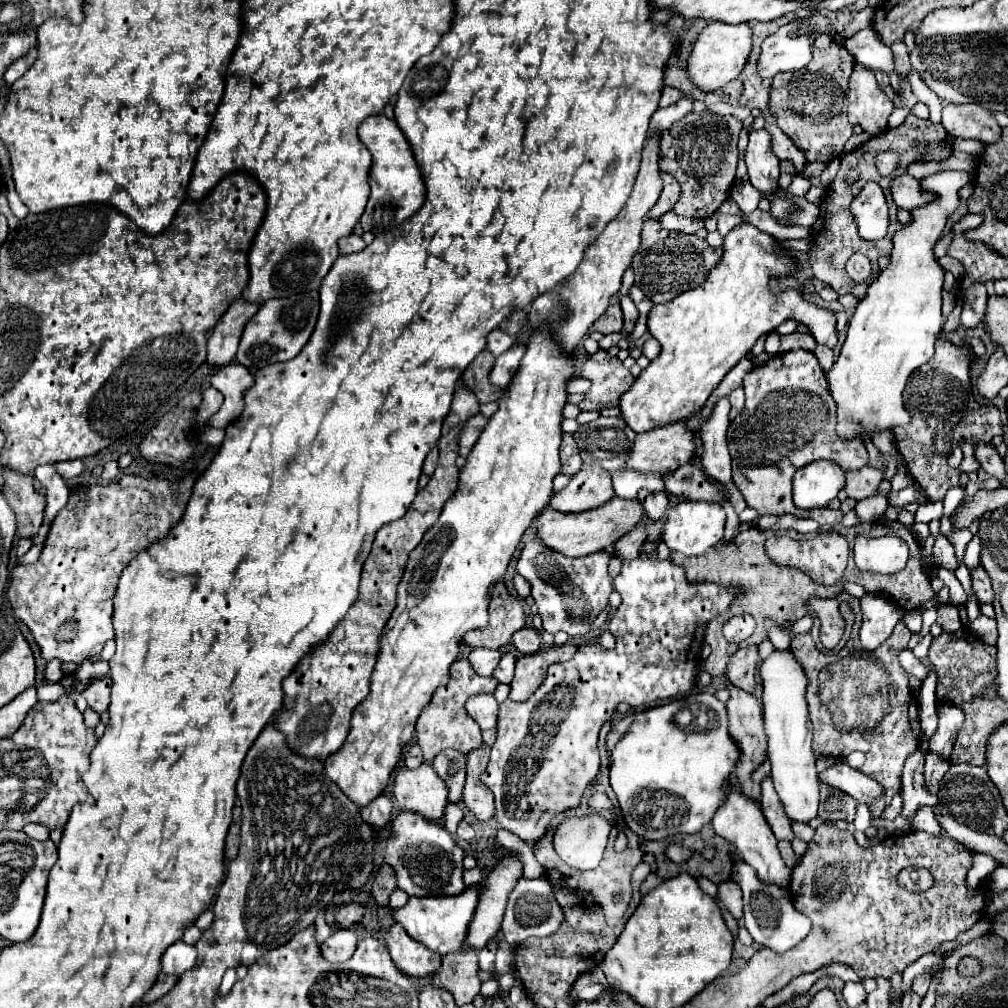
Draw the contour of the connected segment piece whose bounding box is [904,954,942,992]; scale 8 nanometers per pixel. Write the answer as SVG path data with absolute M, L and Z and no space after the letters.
M926 954L922 958L918 958L914 964L910 964L906 970L904 970L904 992L910 990L910 984L912 984L912 978L918 976L918 974L934 974L940 966L940 960L942 960L942 954Z

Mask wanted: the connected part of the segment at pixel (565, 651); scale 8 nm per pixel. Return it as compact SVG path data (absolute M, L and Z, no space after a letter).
M564 645L556 650L544 649L530 656L518 656L516 674L514 680L510 682L510 700L516 702L528 700L534 694L534 690L542 684L548 667L570 660L576 650L575 646Z

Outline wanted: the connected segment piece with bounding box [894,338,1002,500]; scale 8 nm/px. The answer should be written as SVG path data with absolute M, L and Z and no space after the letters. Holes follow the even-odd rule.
M938 338L936 354L926 366L920 366L910 376L904 390L904 406L910 410L912 420L906 428L894 428L894 438L902 458L908 464L910 474L926 490L930 500L944 500L948 488L958 486L958 478L962 472L970 474L980 468L978 460L974 458L974 440L990 442L994 436L1002 434L998 408L988 404L980 406L972 396L970 360L972 350L958 348L956 344ZM958 444L962 444L964 460L960 468L950 468L948 456ZM926 456L932 458L930 464L926 464Z

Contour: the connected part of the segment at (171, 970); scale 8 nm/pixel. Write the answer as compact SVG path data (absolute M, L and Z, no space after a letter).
M182 940L172 944L162 956L162 972L166 974L184 974L196 964L196 948L184 944Z

